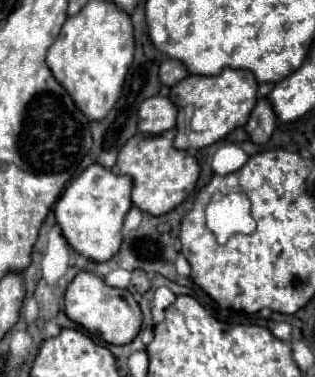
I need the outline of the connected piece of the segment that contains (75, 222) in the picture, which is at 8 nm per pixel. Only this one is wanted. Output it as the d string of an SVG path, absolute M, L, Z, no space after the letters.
M101 165L87 167L55 203L55 221L61 227L65 241L83 257L103 263L109 261L121 247L121 229L127 211L131 209L131 179L117 175Z

